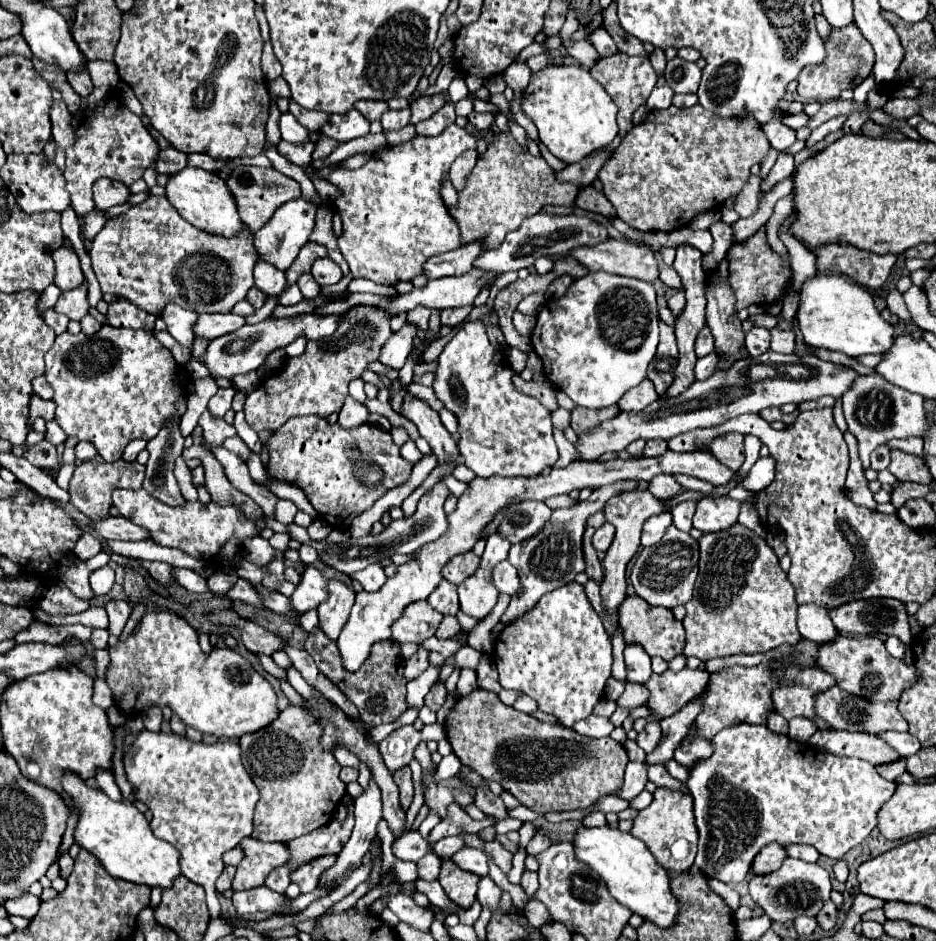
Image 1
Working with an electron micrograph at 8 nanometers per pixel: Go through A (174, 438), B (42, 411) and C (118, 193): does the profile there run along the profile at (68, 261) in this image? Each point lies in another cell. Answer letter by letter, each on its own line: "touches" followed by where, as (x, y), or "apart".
A: apart
B: apart
C: apart

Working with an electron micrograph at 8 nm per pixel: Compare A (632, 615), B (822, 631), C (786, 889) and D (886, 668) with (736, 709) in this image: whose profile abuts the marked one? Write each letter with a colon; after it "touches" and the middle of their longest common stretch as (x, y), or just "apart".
A: apart
B: touches (812, 641)
C: apart
D: touches (817, 656)

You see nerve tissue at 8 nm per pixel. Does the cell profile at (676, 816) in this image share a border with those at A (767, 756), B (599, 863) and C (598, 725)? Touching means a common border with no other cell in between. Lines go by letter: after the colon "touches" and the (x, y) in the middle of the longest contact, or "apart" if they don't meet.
A: touches (695, 826)
B: touches (651, 853)
C: apart

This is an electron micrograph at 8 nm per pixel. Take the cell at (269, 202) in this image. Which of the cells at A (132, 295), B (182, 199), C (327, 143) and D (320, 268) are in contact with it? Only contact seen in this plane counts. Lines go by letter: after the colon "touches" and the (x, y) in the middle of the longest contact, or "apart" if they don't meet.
A: touches (249, 228)
B: touches (235, 202)
C: apart
D: apart

